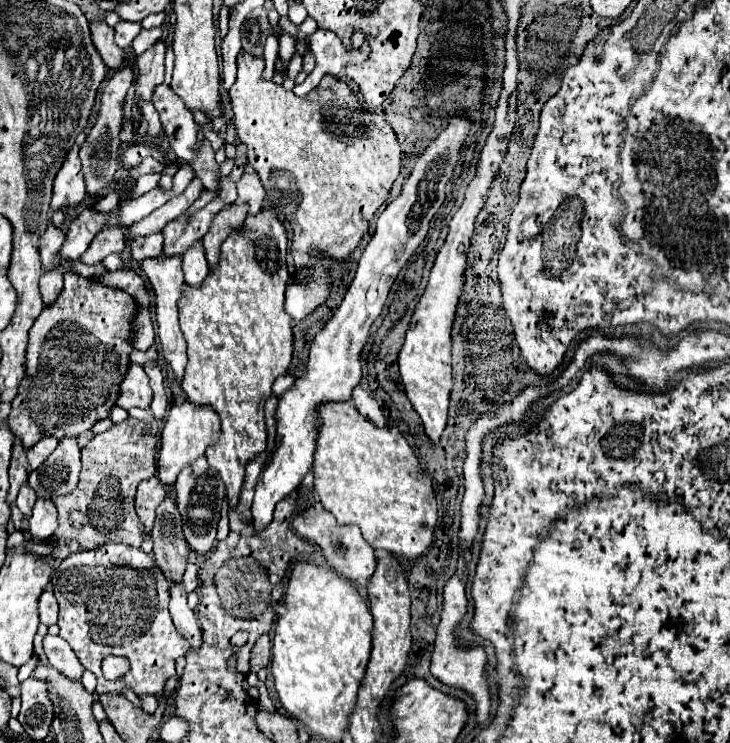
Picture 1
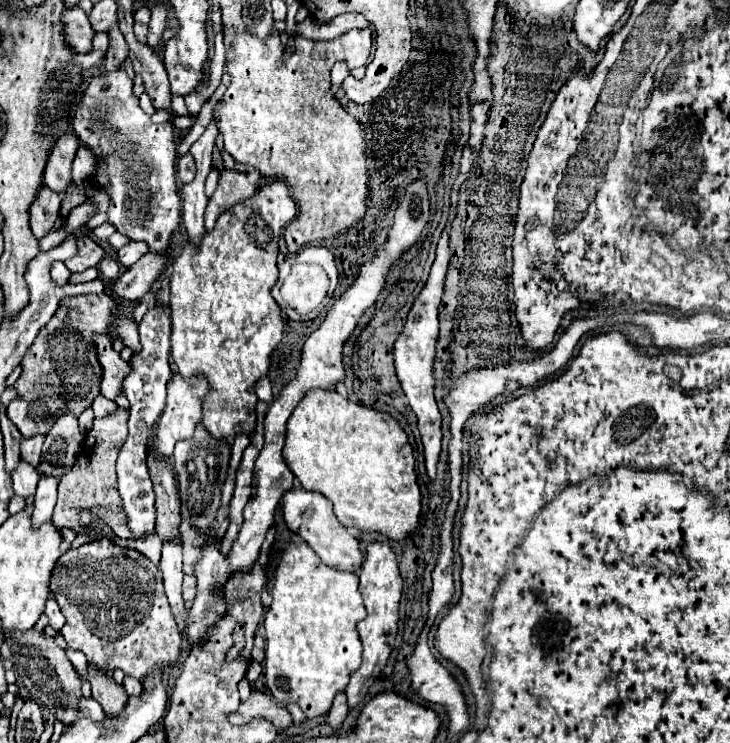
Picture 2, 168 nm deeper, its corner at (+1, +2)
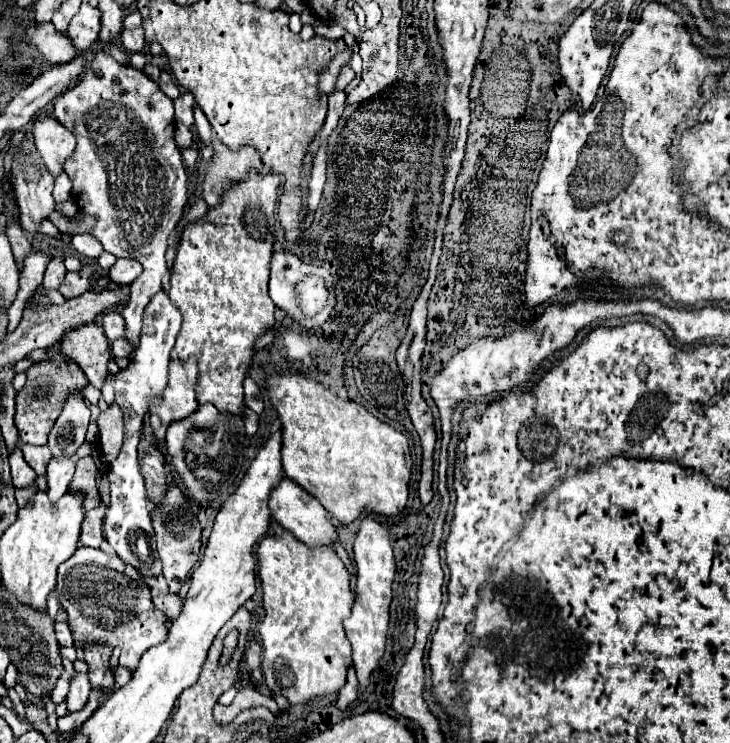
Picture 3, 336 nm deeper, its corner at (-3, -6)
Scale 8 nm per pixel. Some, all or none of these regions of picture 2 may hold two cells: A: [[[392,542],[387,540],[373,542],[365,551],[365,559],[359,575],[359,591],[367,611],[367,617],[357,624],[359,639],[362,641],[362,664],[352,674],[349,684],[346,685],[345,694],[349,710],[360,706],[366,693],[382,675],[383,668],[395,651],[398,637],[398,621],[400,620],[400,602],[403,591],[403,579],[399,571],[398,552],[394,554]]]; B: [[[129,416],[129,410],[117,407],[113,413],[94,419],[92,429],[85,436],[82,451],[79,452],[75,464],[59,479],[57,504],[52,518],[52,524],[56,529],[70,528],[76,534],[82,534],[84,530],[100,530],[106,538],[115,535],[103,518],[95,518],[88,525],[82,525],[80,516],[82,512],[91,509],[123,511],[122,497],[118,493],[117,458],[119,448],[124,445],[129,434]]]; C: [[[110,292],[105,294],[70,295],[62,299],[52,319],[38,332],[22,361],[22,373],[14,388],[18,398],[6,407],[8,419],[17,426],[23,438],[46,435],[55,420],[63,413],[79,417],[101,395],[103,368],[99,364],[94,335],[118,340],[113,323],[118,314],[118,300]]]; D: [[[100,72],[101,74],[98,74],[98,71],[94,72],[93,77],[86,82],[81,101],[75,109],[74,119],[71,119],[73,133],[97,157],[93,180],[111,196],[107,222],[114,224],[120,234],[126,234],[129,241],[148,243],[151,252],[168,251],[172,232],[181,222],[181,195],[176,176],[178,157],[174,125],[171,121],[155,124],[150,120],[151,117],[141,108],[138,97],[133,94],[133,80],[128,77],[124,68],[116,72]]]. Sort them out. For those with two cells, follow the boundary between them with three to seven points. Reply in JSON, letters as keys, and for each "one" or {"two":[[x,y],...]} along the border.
{"A":"one","B":"one","C":"one","D":"one"}

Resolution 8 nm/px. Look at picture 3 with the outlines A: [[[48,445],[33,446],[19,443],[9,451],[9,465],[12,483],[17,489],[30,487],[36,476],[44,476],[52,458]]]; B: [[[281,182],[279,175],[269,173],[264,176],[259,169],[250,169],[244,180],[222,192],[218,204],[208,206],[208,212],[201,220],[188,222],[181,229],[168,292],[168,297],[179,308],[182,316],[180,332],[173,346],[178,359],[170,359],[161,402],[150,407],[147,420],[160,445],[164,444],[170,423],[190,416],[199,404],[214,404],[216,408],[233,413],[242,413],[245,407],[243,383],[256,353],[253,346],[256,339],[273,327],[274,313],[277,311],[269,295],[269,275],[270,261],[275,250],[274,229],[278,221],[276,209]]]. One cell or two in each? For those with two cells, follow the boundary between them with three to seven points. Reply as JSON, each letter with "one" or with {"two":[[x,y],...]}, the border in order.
{"A":{"two":[[19,444],[23,459],[37,474]]},"B":{"two":[[178,359],[185,359],[191,354],[196,360],[197,375],[194,390],[198,404]]}}

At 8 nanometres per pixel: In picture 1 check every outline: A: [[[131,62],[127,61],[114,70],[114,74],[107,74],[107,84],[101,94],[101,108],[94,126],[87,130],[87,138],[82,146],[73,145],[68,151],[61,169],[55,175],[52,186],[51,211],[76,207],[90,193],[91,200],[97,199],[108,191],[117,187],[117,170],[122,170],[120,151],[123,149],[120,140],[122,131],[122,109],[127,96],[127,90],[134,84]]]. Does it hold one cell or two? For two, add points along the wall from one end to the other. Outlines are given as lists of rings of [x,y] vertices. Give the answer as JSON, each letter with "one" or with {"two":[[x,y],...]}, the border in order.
{"A":{"two":[[80,147],[77,155],[81,164],[86,192]]}}

